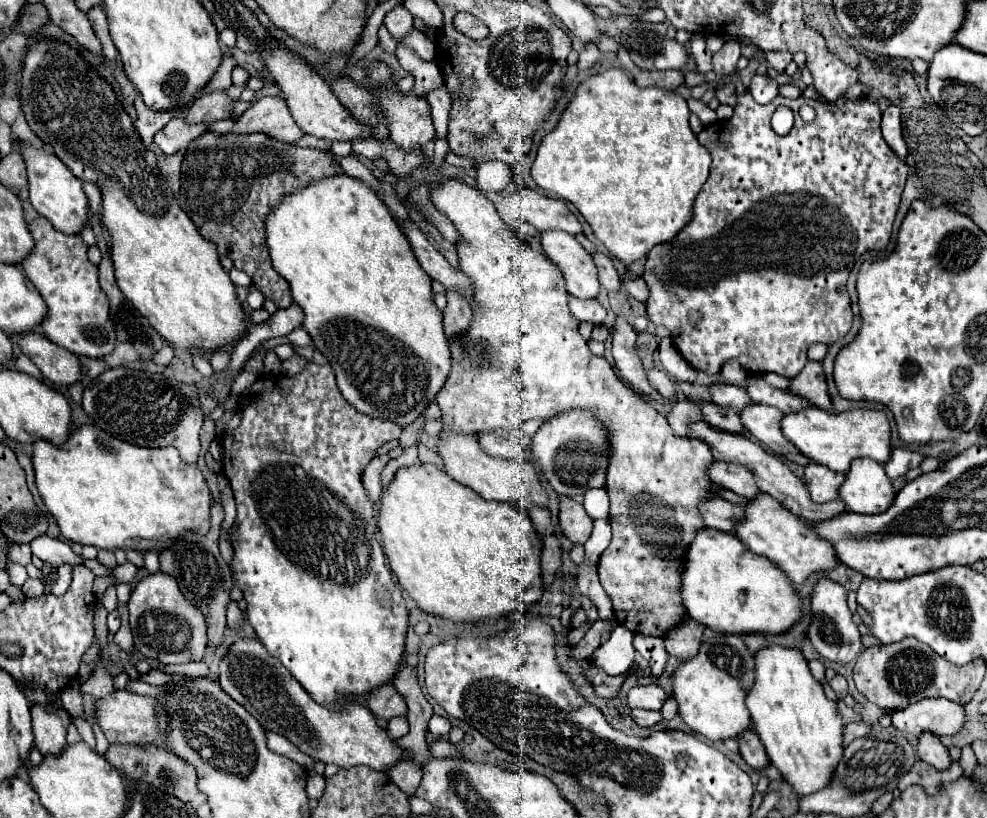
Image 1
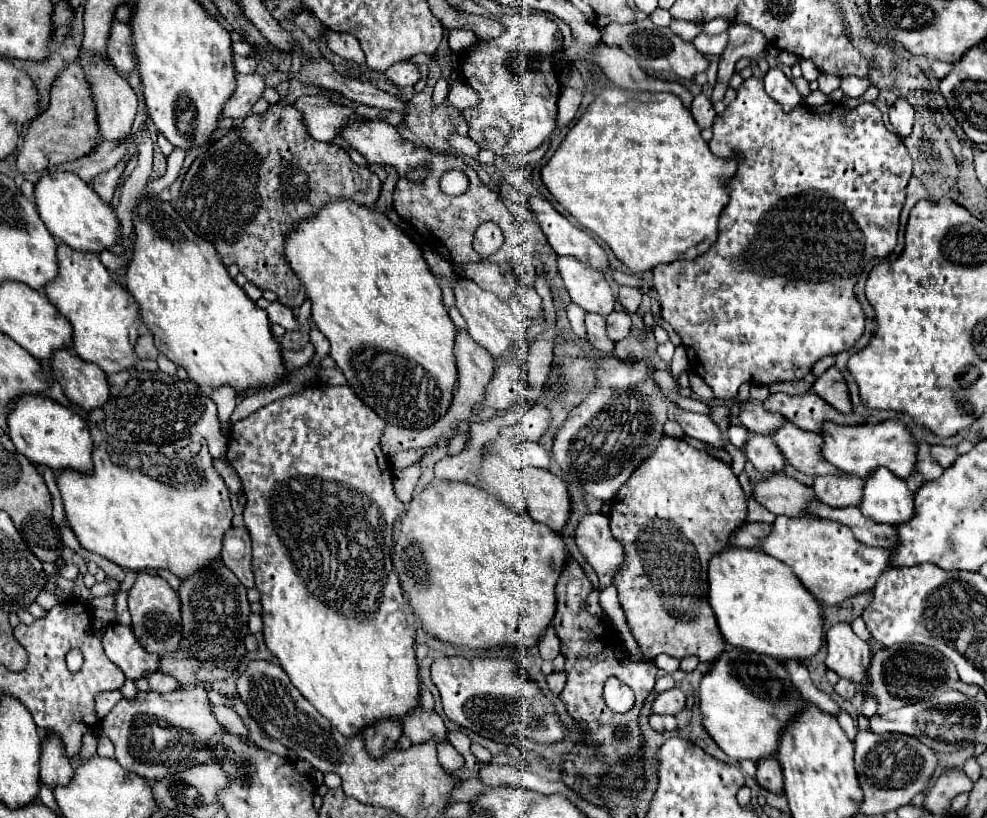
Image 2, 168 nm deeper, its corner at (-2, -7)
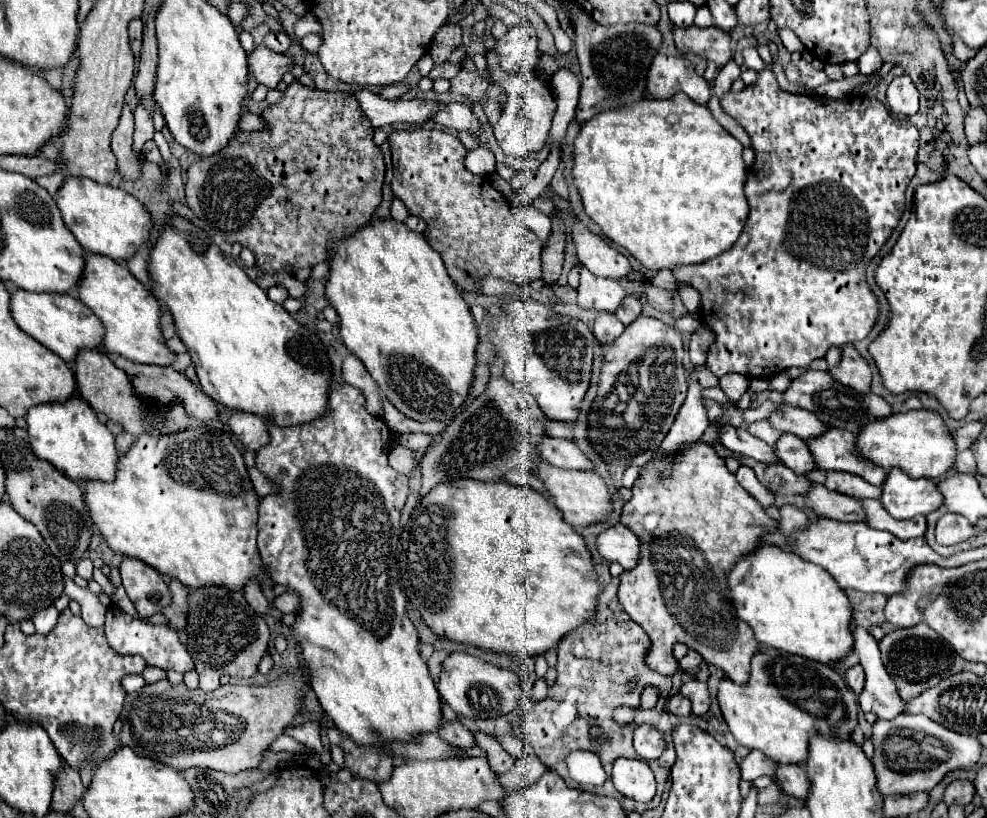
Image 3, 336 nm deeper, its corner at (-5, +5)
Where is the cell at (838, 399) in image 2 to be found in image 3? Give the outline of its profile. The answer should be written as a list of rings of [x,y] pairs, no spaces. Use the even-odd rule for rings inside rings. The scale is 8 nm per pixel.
[[[853,344],[843,346],[843,358],[841,362],[829,370],[833,378],[837,378],[841,384],[853,388],[855,392],[869,392],[871,390],[871,368],[865,362],[865,358],[855,350]]]

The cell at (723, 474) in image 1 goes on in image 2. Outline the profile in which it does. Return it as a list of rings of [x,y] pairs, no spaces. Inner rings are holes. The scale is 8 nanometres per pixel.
[[[770,474],[752,484],[752,498],[770,510],[774,516],[800,516],[806,514],[806,504],[816,500],[810,486],[796,482],[786,474]]]

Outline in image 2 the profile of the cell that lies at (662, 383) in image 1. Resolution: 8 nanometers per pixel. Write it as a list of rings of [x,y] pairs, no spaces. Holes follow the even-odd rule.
[[[674,404],[674,420],[682,426],[682,430],[690,438],[706,442],[706,444],[710,444],[714,448],[724,448],[722,434],[718,430],[718,426],[712,422],[710,416],[698,414],[698,412],[690,412],[690,410],[684,410],[682,406]]]

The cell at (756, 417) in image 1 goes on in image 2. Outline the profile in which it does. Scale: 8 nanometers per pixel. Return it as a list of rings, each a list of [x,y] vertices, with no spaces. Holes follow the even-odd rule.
[[[784,420],[782,426],[774,434],[770,434],[770,438],[780,448],[782,456],[788,460],[788,464],[792,464],[796,470],[810,474],[810,476],[836,472],[836,468],[830,466],[820,456],[822,438],[818,434],[804,432],[798,426],[794,426],[790,420]]]

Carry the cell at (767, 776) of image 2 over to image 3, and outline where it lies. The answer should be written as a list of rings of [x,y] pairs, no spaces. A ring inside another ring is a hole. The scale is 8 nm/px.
[[[779,766],[777,768],[777,778],[781,788],[785,790],[785,794],[795,796],[799,800],[805,800],[805,794],[809,792],[809,776],[805,774],[803,766]]]

